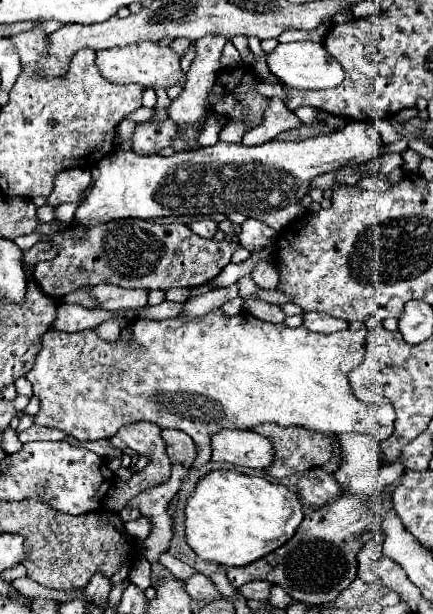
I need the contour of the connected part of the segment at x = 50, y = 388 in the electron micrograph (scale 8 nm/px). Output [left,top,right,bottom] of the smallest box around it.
[25,310,395,468]

